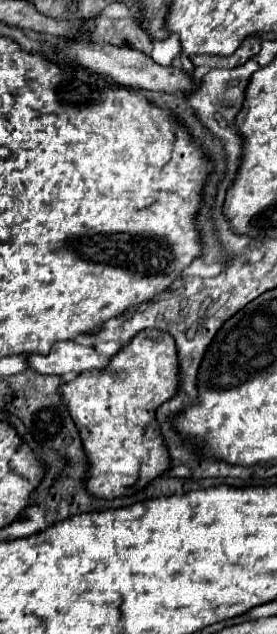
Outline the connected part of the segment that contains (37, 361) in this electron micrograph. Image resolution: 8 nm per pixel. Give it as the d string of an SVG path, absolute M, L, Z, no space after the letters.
M59 341L51 347L49 355L29 355L29 367L41 375L69 375L91 369L107 367L109 357L95 351L91 345L79 345L75 341Z

